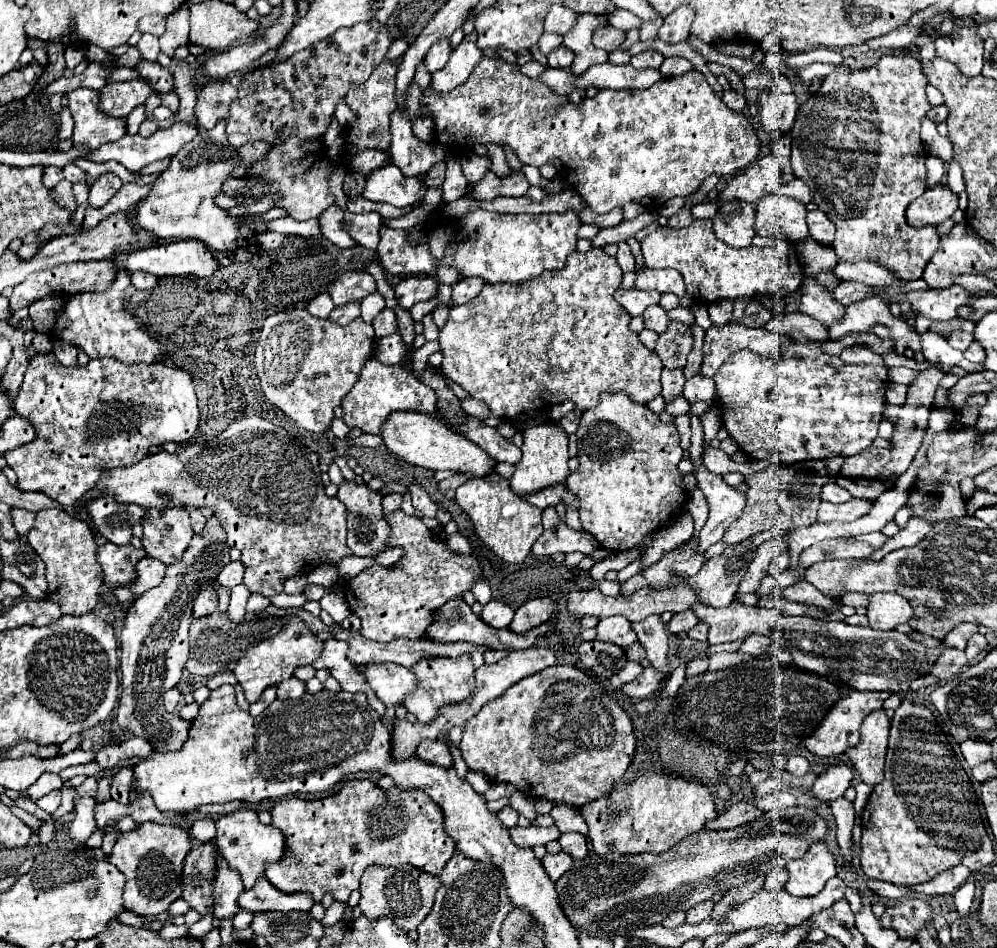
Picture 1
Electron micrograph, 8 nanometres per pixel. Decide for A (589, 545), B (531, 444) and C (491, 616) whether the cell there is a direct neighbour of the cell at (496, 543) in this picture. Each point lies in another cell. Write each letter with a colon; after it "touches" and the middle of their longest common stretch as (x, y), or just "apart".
A: touches (540, 534)
B: touches (514, 493)
C: apart

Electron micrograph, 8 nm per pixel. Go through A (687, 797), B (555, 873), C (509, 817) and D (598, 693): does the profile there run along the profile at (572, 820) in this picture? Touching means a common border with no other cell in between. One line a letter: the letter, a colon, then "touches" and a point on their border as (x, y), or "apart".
A: touches (584, 821)
B: apart
C: apart
D: touches (567, 804)

